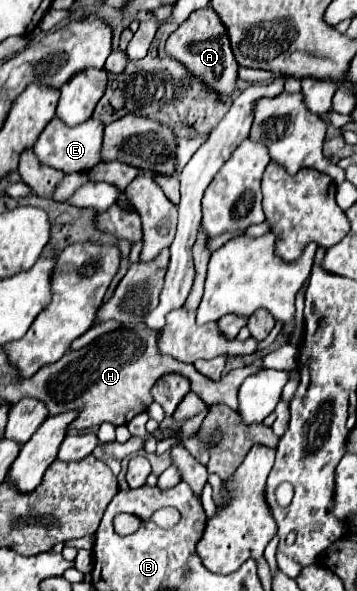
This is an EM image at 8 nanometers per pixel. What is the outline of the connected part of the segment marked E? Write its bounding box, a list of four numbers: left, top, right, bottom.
[34,117,104,173]

